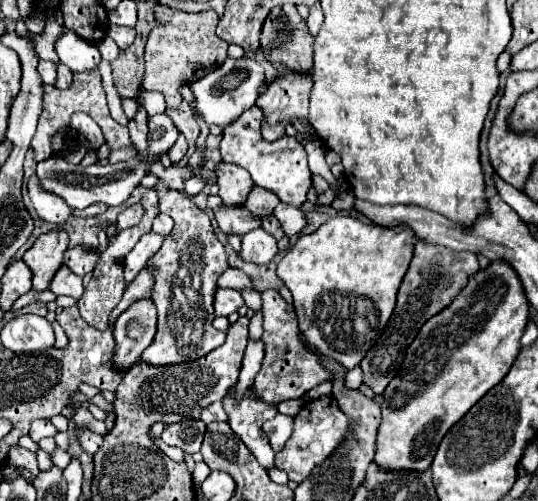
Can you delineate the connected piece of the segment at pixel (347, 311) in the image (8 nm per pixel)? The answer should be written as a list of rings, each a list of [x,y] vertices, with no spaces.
[[[345,213],[331,217],[315,233],[301,235],[299,241],[277,263],[277,277],[293,295],[299,329],[307,343],[319,349],[325,357],[341,363],[345,369],[357,367],[363,359],[363,353],[375,345],[375,337],[383,333],[383,325],[387,325],[393,313],[397,289],[409,269],[413,245],[415,233],[411,233],[411,229],[403,229],[403,225],[395,229],[379,229],[377,225],[363,223]]]

